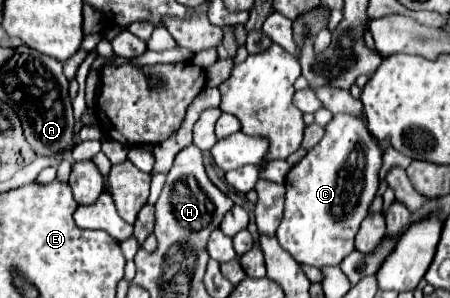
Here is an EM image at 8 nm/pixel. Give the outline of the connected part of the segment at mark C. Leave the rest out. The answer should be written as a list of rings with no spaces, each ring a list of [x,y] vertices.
[[[348,114],[334,116],[326,126],[324,138],[286,176],[284,218],[276,230],[280,246],[288,254],[292,254],[296,262],[304,262],[316,268],[338,266],[354,250],[354,238],[378,190],[380,168],[382,168],[382,150],[378,142],[372,138],[372,134],[368,134],[364,120]]]

